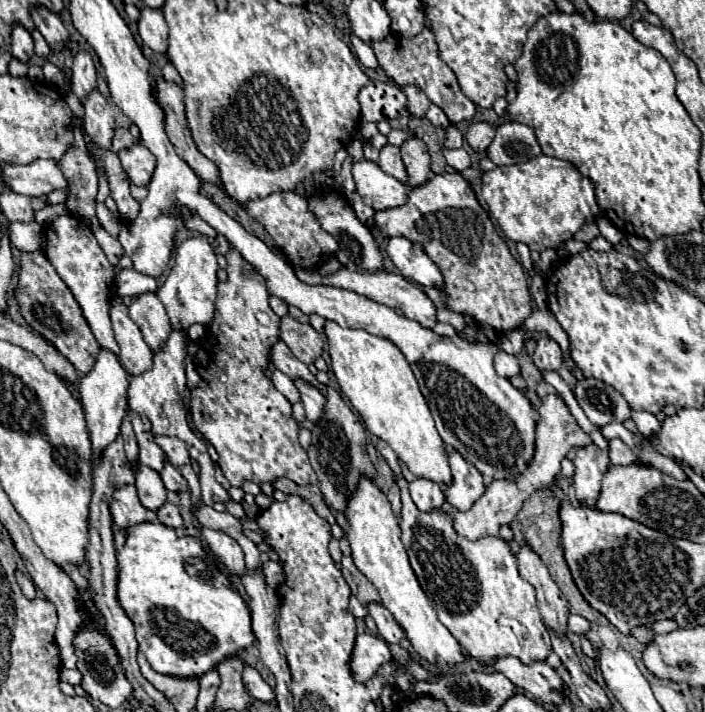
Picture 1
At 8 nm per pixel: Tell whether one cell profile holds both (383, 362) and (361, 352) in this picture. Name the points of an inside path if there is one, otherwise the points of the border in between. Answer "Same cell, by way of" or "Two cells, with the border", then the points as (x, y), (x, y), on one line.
Same cell, by way of (372, 356)

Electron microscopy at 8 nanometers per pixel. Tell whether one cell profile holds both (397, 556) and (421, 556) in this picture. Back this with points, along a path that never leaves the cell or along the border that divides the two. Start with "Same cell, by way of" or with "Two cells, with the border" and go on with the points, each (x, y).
Two cells, with the border (399, 518), (398, 524), (402, 531), (401, 541), (407, 550), (409, 563), (417, 576), (421, 589), (431, 600), (435, 609)

